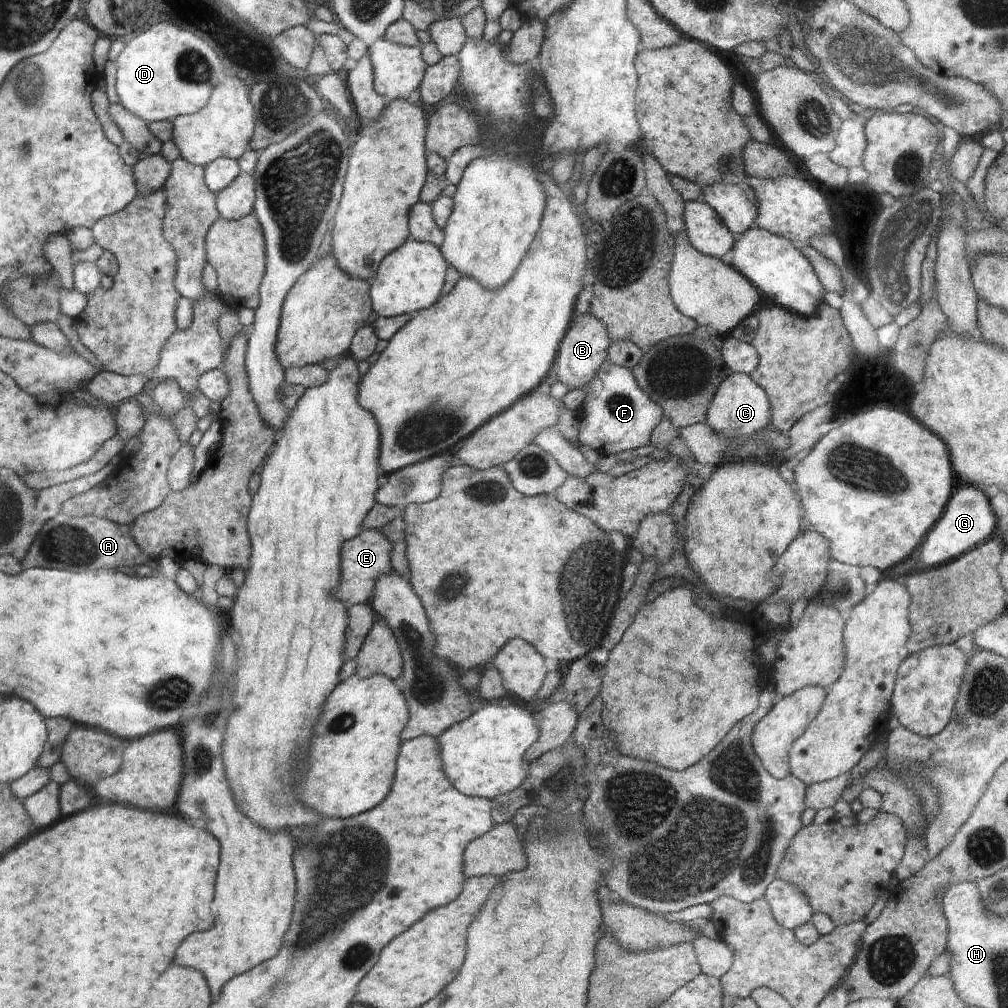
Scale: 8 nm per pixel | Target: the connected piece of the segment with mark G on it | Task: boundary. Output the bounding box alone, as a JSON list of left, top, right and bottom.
[917,485,998,568]

